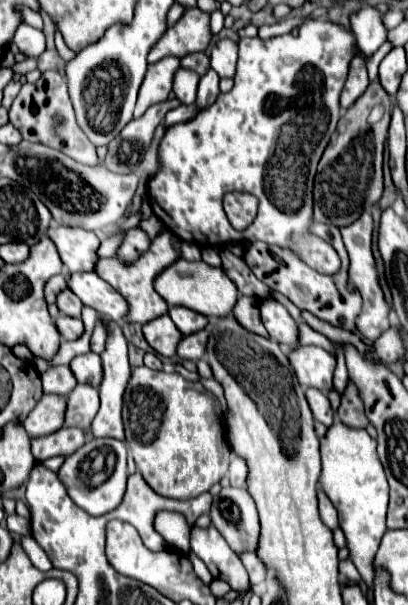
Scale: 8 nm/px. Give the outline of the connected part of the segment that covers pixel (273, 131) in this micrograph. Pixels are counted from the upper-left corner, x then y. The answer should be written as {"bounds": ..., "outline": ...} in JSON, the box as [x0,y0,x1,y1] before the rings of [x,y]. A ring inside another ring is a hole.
{"bounds":[149,20,359,274],"outline":[[[307,20],[299,34],[283,34],[271,40],[241,38],[239,66],[235,86],[231,92],[221,94],[213,106],[201,110],[193,120],[171,126],[159,146],[161,170],[149,180],[149,198],[157,218],[181,240],[195,242],[197,246],[219,246],[229,242],[275,242],[291,246],[303,254],[309,266],[321,274],[339,270],[339,256],[321,238],[307,234],[313,210],[313,178],[319,158],[327,148],[331,134],[339,122],[339,94],[349,74],[351,60],[359,54],[357,38],[351,28],[333,24],[331,20]],[[239,190],[259,198],[259,212],[253,224],[245,230],[235,230],[221,206],[225,192]]]}

